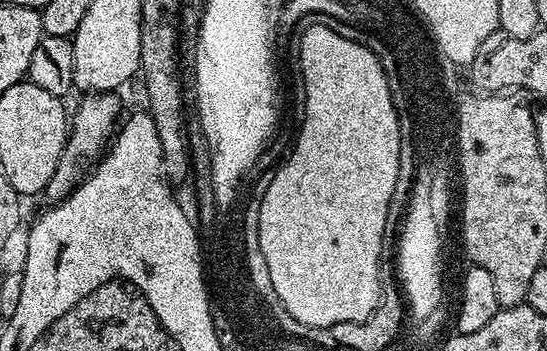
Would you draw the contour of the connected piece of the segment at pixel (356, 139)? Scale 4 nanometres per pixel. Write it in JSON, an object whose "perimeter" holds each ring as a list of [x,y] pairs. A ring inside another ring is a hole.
{"perimeter":[[[309,26],[300,31],[298,44],[300,62],[299,78],[305,81],[305,119],[301,122],[301,131],[297,134],[297,143],[289,154],[289,159],[282,161],[273,171],[271,184],[267,185],[266,194],[262,198],[262,206],[257,217],[257,236],[259,248],[267,262],[271,284],[278,293],[279,300],[287,312],[305,326],[330,327],[344,322],[361,322],[369,317],[381,300],[383,281],[377,271],[377,261],[381,258],[381,248],[385,240],[381,237],[381,218],[385,218],[385,202],[389,202],[389,190],[394,190],[393,174],[399,174],[400,146],[397,145],[397,134],[400,132],[400,121],[397,119],[396,104],[389,90],[388,78],[384,74],[380,60],[362,43],[340,34],[332,26]]]}

